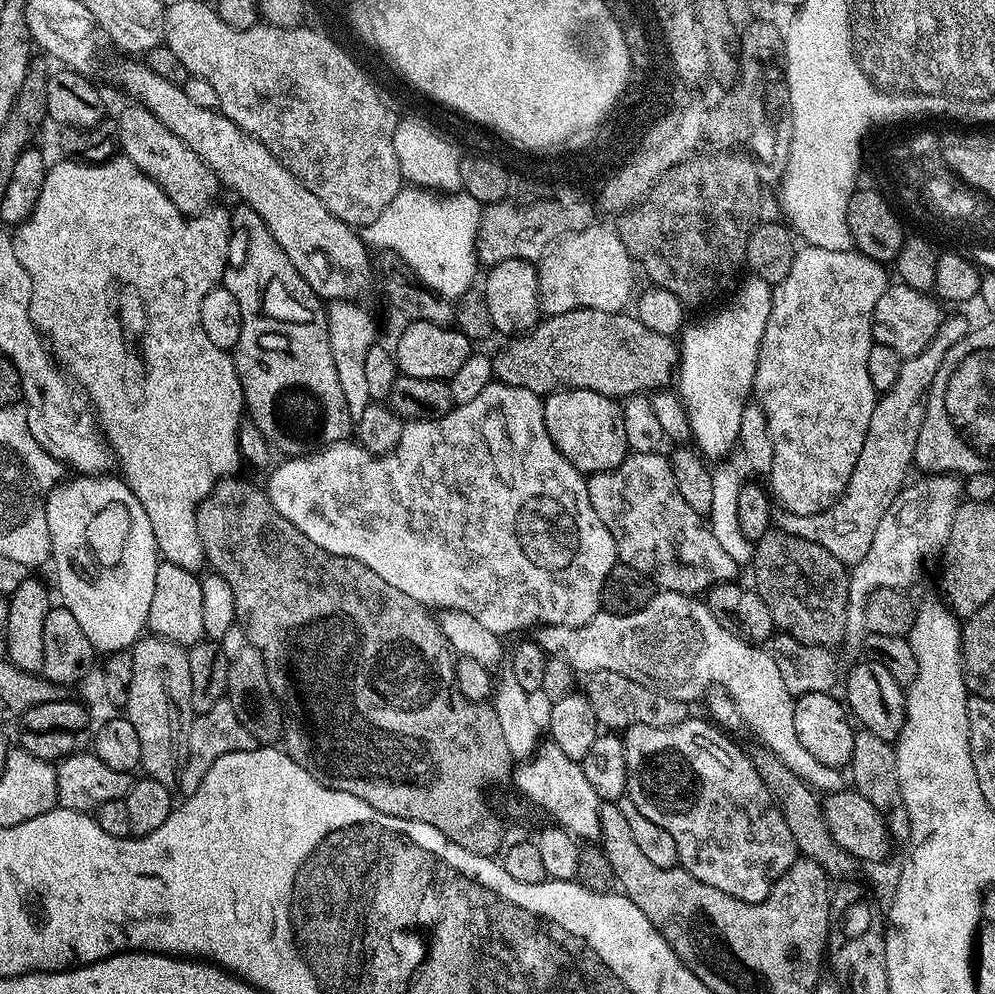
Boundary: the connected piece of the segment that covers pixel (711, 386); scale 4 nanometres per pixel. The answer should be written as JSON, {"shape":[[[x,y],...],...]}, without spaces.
{"shape":[[[754,275],[747,279],[740,289],[735,289],[736,297],[721,312],[697,324],[689,323],[678,336],[678,395],[688,415],[695,447],[701,457],[712,462],[727,457],[724,455],[737,447],[742,410],[753,395],[758,350],[766,318],[770,318],[773,285]]]}

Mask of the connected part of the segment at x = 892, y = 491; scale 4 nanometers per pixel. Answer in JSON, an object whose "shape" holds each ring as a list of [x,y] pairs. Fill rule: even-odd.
{"shape":[[[952,316],[949,320],[948,317],[941,319],[940,332],[933,338],[930,347],[922,350],[922,354],[907,357],[898,373],[897,382],[877,399],[874,414],[870,414],[870,430],[866,430],[866,442],[862,442],[862,454],[858,454],[854,474],[850,474],[850,482],[844,495],[837,498],[831,508],[818,514],[777,511],[774,524],[779,531],[794,534],[798,538],[806,538],[806,542],[818,542],[822,550],[830,550],[830,554],[834,554],[834,558],[838,558],[845,566],[853,566],[861,562],[877,532],[878,522],[881,521],[886,510],[889,510],[895,496],[903,490],[909,479],[908,467],[911,469],[914,464],[912,455],[918,442],[918,430],[922,430],[922,418],[926,414],[928,391],[932,388],[934,374],[938,374],[938,366],[942,366],[942,358],[946,358],[950,346],[957,344],[962,337],[968,335],[969,331],[970,324],[960,316]]]}

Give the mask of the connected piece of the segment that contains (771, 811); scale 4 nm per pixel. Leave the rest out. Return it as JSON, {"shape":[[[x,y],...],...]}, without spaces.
{"shape":[[[689,718],[665,728],[630,726],[623,729],[622,739],[626,750],[626,782],[628,783],[626,796],[634,802],[634,806],[638,806],[638,810],[642,810],[642,814],[646,814],[646,818],[650,818],[650,822],[662,826],[662,830],[667,830],[670,838],[674,838],[674,843],[678,845],[679,867],[686,869],[694,878],[698,878],[698,882],[706,882],[706,886],[714,886],[714,890],[722,890],[722,894],[730,894],[742,902],[757,904],[768,897],[770,890],[776,884],[776,879],[786,874],[792,863],[798,859],[794,834],[790,834],[790,826],[786,826],[786,818],[782,818],[776,799],[770,794],[770,790],[766,790],[766,782],[762,782],[758,770],[754,770],[751,755],[747,751],[743,752],[738,745],[732,744],[731,738],[728,737],[731,735],[727,731],[721,730],[707,719],[704,720]]]}

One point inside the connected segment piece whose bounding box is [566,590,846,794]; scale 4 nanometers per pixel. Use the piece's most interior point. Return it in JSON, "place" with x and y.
{"place":[673,644]}

